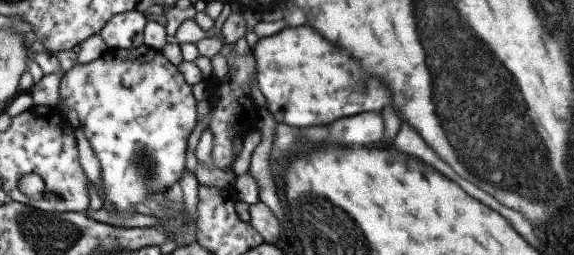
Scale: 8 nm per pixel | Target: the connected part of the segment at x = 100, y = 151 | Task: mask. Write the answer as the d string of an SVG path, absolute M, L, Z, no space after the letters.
M145 44L131 49L112 49L91 62L73 65L59 82L61 104L75 110L78 127L99 160L102 205L107 204L111 212L135 212L134 203L145 203L149 194L161 192L179 181L185 168L187 137L197 123L196 101L178 67L159 51Z

